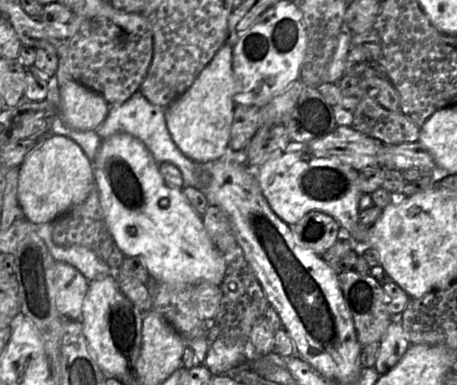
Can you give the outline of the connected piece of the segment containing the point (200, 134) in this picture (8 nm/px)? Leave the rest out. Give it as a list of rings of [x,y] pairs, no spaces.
[[[224,43],[193,84],[165,110],[167,129],[177,148],[197,163],[221,158],[228,151],[228,141],[235,102],[236,81],[232,69],[233,47]]]

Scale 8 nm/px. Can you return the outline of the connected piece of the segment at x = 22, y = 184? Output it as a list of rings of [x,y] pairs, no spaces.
[[[50,136],[19,167],[18,199],[33,224],[52,223],[84,202],[94,186],[92,161],[76,142],[65,136]]]

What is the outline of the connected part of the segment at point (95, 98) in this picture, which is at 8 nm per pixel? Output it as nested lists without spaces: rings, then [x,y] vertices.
[[[75,80],[60,88],[59,116],[72,129],[96,131],[108,111],[109,104],[99,93]]]

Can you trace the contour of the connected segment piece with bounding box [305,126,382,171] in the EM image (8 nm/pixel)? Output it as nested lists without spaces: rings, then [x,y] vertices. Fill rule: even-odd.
[[[336,126],[333,131],[309,142],[305,147],[317,157],[339,159],[360,171],[379,165],[377,153],[381,144],[351,126]]]

